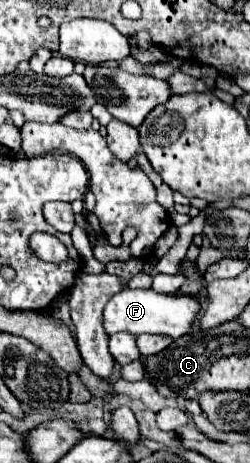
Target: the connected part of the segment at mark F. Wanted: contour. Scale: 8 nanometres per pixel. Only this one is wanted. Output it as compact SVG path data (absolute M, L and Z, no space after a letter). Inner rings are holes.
M124 288L116 296L108 300L104 306L104 332L108 336L116 332L128 334L166 334L170 338L180 338L190 330L190 324L198 316L200 302L198 298L184 296L184 294L158 294L150 290L130 290Z

